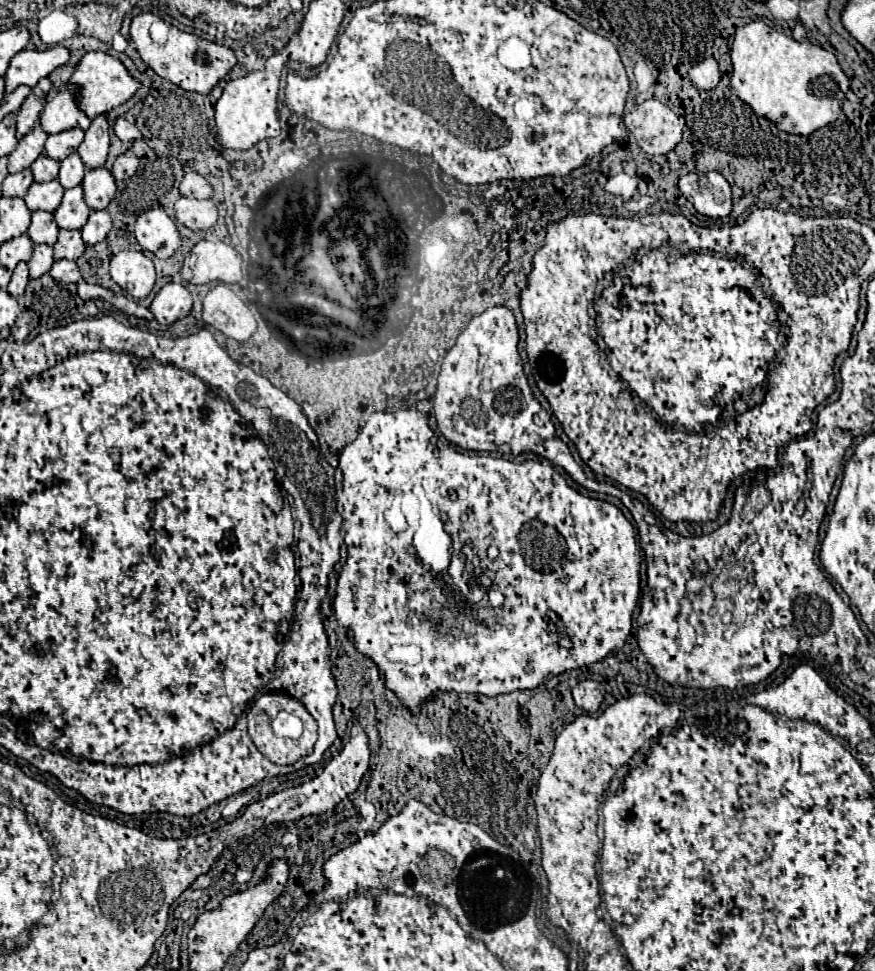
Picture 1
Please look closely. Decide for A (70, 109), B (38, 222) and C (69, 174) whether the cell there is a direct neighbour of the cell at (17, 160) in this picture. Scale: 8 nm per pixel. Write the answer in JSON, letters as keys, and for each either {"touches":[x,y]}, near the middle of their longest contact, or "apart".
{"A":{"touches":[44,129]},"B":"apart","C":"apart"}

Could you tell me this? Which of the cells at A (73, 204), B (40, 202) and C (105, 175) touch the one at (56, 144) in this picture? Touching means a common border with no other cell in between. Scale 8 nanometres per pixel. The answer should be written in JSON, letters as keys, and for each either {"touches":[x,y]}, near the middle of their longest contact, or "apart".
{"A":"apart","B":"apart","C":"apart"}

